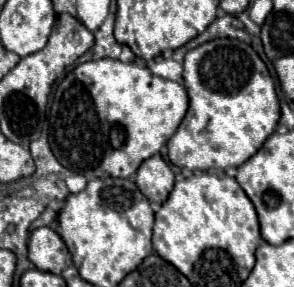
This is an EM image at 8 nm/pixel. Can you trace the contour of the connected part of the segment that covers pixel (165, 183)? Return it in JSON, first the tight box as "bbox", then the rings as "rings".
{"bbox":[136,154,174,204],"rings":[[[156,154],[148,160],[144,160],[142,166],[138,168],[136,186],[150,202],[162,204],[174,188],[174,172],[162,160],[162,156]]]}

